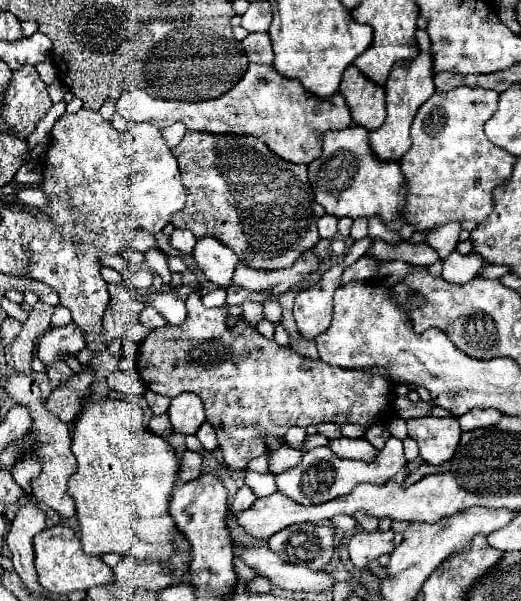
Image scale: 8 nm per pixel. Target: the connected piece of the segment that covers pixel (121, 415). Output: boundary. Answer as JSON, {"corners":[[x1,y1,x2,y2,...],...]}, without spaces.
{"corners":[[87,400,87,404,81,410,81,416,77,416,77,420,75,420,73,442,75,442,75,458,77,458,79,468,77,468,75,476,69,480,69,492,71,492,71,496,75,498,75,504,77,504,77,518,79,518,79,530,81,530,81,546,83,546,83,552,89,554,89,556,103,556,107,552,115,552,115,554,121,554,121,556,133,554,139,560,153,560,153,562,157,562,161,566,161,570,165,574,169,574,173,578,179,578,181,582,187,582,189,576,191,576,189,564,187,564,187,572,181,574,181,576,177,576,177,568,171,566,171,558,177,554,175,540,183,534,177,528,177,524,173,524,173,518,169,514,169,502,171,502,175,484,179,482,179,456,177,456,177,452,173,450,173,446,163,436,153,434,149,428,143,426,141,414,143,414,143,410,135,402,125,402,125,400]]}

